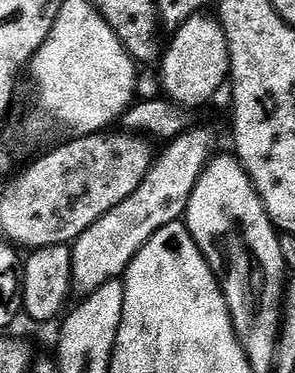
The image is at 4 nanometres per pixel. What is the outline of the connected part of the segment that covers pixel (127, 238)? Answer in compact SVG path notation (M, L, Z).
M197 125L186 131L184 135L178 135L166 147L169 148L162 155L160 152L156 156L147 177L143 177L139 189L135 189L135 193L131 193L131 197L127 197L127 201L119 201L119 205L115 205L115 209L111 209L111 213L99 217L99 221L95 221L95 225L91 225L91 229L84 231L72 244L72 290L76 294L78 291L78 296L84 297L95 293L95 289L99 289L111 279L121 279L125 274L125 270L131 265L131 261L143 249L143 245L147 245L147 241L151 241L151 237L155 237L155 233L159 233L159 229L163 229L163 225L176 223L184 216L185 210L189 207L191 201L191 193L199 181L202 169L205 168L205 164L213 158L218 150L217 135L215 132L208 131L207 128Z

